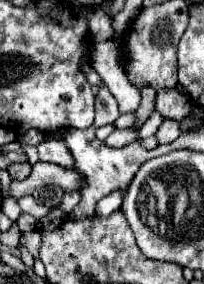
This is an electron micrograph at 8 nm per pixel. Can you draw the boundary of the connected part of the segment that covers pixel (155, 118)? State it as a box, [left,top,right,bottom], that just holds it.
[139,110,163,139]

